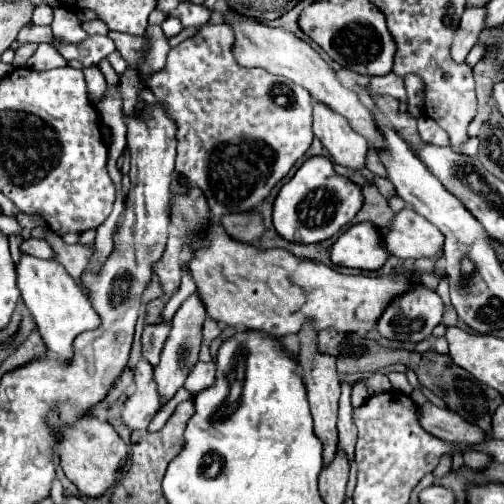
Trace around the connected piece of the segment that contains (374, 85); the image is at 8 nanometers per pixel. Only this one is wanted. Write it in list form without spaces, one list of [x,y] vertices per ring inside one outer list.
[[[394,72],[386,74],[386,76],[374,76],[374,78],[368,78],[368,88],[372,92],[378,92],[378,94],[388,94],[388,96],[394,96],[398,100],[406,100],[406,90],[404,90],[404,82],[402,78],[398,78]]]

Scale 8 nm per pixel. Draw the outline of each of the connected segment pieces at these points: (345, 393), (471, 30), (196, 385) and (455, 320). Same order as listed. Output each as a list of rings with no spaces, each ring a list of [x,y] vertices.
[[[342,384],[342,394],[340,394],[340,410],[338,410],[338,432],[340,432],[340,442],[338,448],[348,456],[348,460],[354,460],[354,444],[356,444],[356,426],[352,422],[352,404],[350,404],[350,384]]]
[[[466,8],[464,16],[460,20],[460,26],[456,30],[454,42],[450,46],[450,58],[454,62],[464,62],[472,46],[478,42],[478,36],[484,28],[484,18],[486,18],[486,8]]]
[[[198,362],[198,364],[194,366],[194,370],[188,374],[188,378],[186,378],[186,382],[184,382],[184,388],[186,388],[192,396],[196,396],[198,392],[210,388],[210,386],[214,384],[214,378],[216,378],[214,362],[210,362],[210,364]]]
[[[446,308],[444,318],[442,318],[442,324],[444,324],[444,326],[456,326],[456,328],[462,328],[462,330],[466,330],[466,332],[472,334],[476,333],[469,326],[466,326],[458,316],[456,316],[456,310],[454,310],[454,308]]]

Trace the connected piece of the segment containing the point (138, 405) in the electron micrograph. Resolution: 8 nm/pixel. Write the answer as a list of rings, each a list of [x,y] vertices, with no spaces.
[[[140,360],[134,370],[134,384],[136,392],[124,402],[122,410],[122,422],[130,430],[140,430],[150,424],[154,414],[160,408],[160,396],[154,388],[152,378],[152,366],[146,360]]]

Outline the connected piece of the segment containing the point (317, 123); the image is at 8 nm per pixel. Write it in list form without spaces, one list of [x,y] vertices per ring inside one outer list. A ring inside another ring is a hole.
[[[314,102],[314,134],[336,164],[354,172],[366,168],[366,140],[350,130],[346,118],[326,110],[326,106],[320,102]]]

